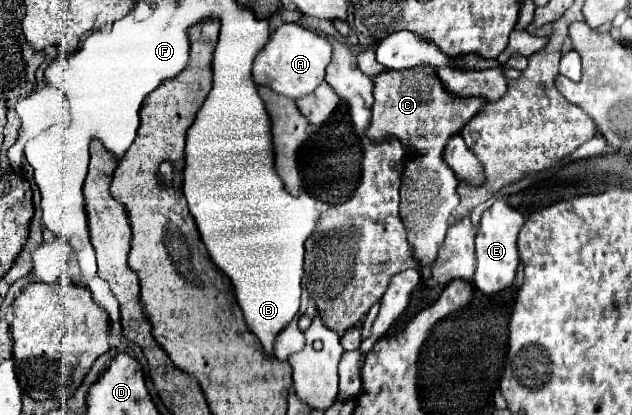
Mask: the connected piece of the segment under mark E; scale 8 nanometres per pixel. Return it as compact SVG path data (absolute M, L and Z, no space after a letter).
M495 200L491 208L487 208L479 222L479 232L475 238L475 276L473 284L485 292L485 294L497 294L505 288L509 288L515 280L515 272L519 266L517 256L517 234L523 226L523 216L513 206L509 206L505 200Z

